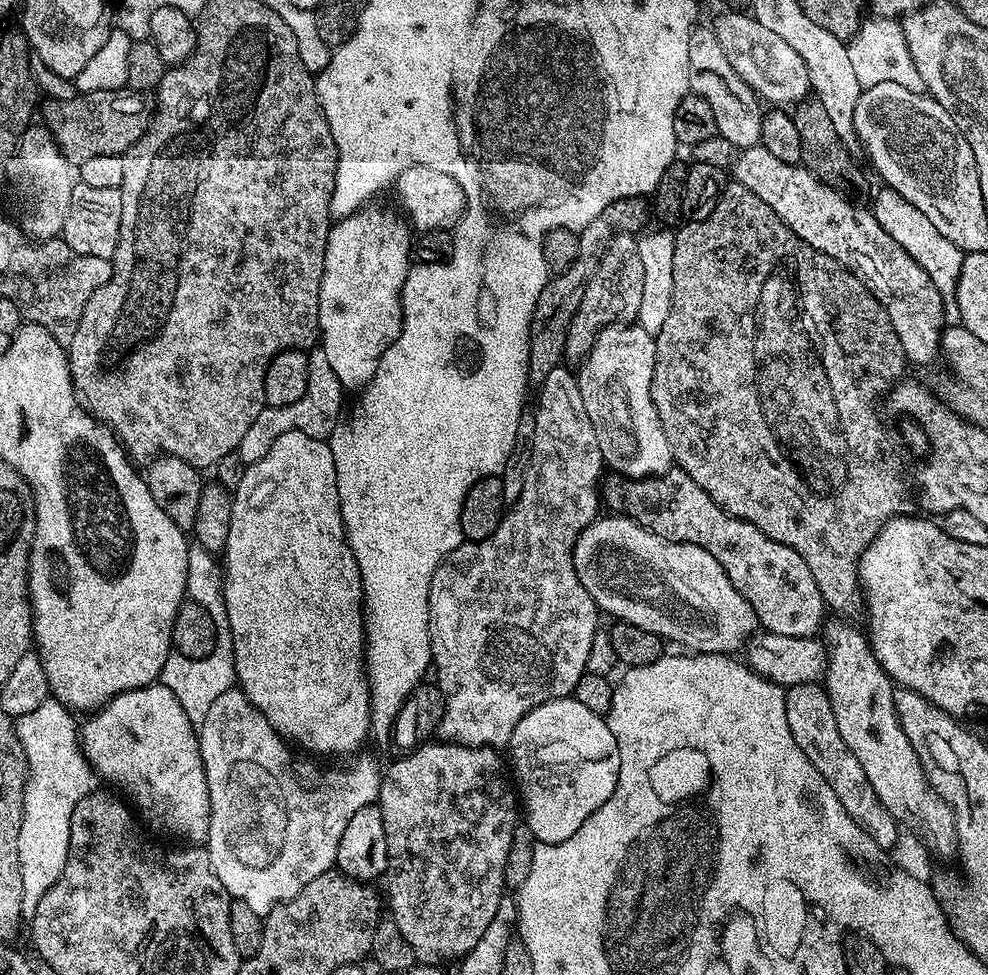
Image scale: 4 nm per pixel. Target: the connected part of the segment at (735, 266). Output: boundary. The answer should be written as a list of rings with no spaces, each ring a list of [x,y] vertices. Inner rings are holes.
[[[725,183],[724,191],[716,199],[715,210],[705,220],[681,223],[675,234],[672,263],[674,298],[666,323],[654,338],[656,361],[652,375],[652,401],[658,410],[662,430],[666,430],[666,442],[670,442],[675,467],[690,474],[690,478],[694,478],[694,482],[698,482],[698,486],[702,486],[702,490],[706,490],[706,494],[722,506],[722,510],[758,526],[766,538],[802,554],[806,566],[810,566],[810,574],[814,574],[814,582],[818,582],[825,605],[831,611],[833,608],[836,611],[833,613],[839,617],[856,618],[852,616],[865,611],[864,593],[860,587],[860,555],[866,546],[870,546],[878,526],[883,526],[895,516],[907,516],[914,508],[913,489],[910,484],[908,489],[904,472],[892,457],[889,429],[878,411],[878,401],[905,375],[906,357],[902,342],[898,342],[898,334],[894,334],[894,326],[890,326],[890,314],[886,314],[878,298],[874,298],[872,291],[857,276],[847,272],[834,258],[802,242],[802,238],[787,228],[782,218],[778,218],[778,214],[762,202],[762,198],[741,184]]]

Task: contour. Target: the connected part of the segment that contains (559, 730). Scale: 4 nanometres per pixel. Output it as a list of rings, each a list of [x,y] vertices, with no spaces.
[[[574,698],[551,700],[527,712],[506,748],[512,751],[510,772],[518,785],[523,819],[539,843],[566,842],[618,786],[620,755],[608,721]]]

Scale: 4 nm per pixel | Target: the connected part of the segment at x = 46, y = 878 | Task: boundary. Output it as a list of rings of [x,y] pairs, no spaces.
[[[43,702],[30,714],[15,717],[16,733],[22,742],[22,750],[28,759],[28,779],[24,781],[24,817],[18,834],[18,862],[22,870],[22,913],[31,914],[38,906],[42,894],[60,880],[66,866],[70,846],[70,814],[83,796],[97,787],[98,777],[84,756],[80,746],[78,724],[68,720],[69,709],[59,702]]]

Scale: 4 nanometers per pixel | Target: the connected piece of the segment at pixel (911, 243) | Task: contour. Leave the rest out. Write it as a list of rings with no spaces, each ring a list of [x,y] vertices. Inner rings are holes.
[[[887,186],[880,188],[874,200],[874,205],[871,205],[870,208],[875,214],[875,220],[926,270],[927,276],[934,282],[935,288],[944,300],[945,321],[952,326],[959,325],[961,314],[957,305],[956,292],[965,253],[955,246],[954,242],[950,242],[948,238],[943,237],[935,229],[930,218],[927,218],[926,214],[923,214],[922,210],[918,210],[913,203],[908,202],[906,198],[902,198],[893,188]]]

